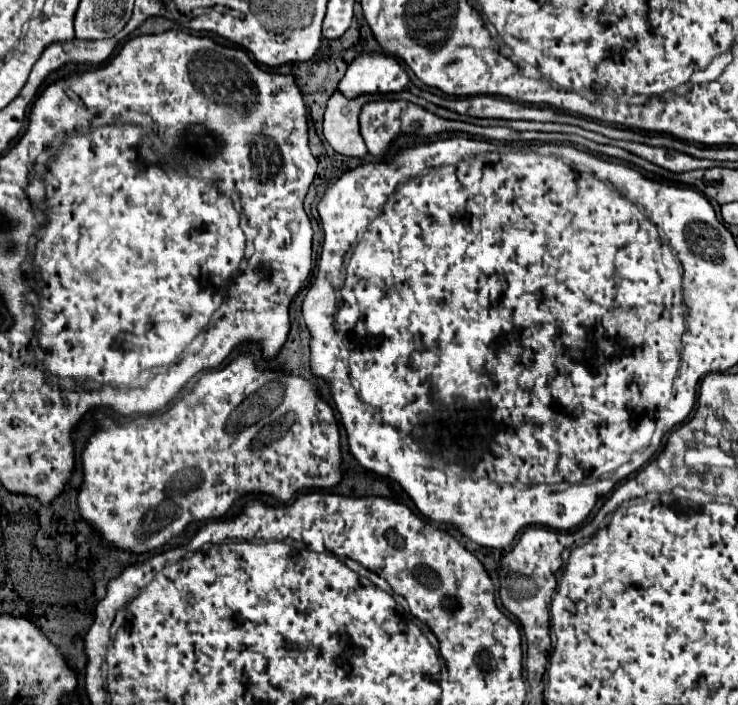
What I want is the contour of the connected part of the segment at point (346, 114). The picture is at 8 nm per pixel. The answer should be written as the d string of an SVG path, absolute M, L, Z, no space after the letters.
M339 90L327 102L325 122L323 122L323 136L333 146L335 152L351 158L365 158L367 148L359 134L359 110L367 102L367 98L347 98Z

